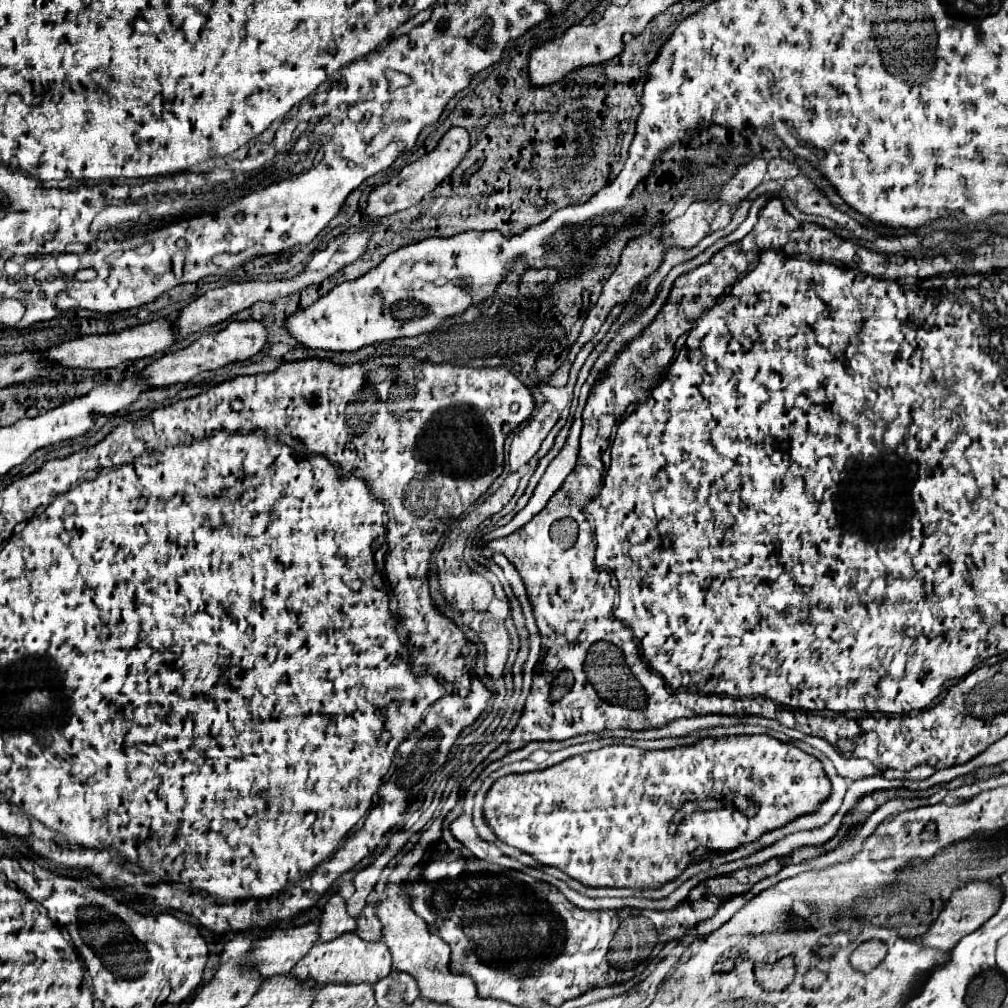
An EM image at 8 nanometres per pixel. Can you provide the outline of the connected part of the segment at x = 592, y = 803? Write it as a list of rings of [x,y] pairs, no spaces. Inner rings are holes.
[[[756,734],[718,740],[706,738],[696,746],[658,752],[624,744],[604,746],[600,750],[568,758],[546,770],[528,774],[508,774],[496,780],[484,798],[482,810],[488,826],[502,842],[534,856],[534,860],[540,866],[558,868],[566,876],[592,888],[604,886],[644,890],[660,888],[666,882],[676,880],[690,864],[700,862],[706,856],[706,842],[710,842],[710,830],[742,828],[742,844],[754,842],[764,832],[776,830],[800,816],[816,812],[820,804],[830,796],[830,792],[830,780],[818,758],[802,752],[794,744],[784,744],[768,734]],[[730,792],[736,792],[752,800],[758,806],[756,814],[750,818],[732,808],[694,812],[684,818],[674,836],[668,833],[668,826],[676,810],[682,808],[684,802],[704,798],[726,798]],[[600,824],[608,828],[608,836],[600,836]]]

